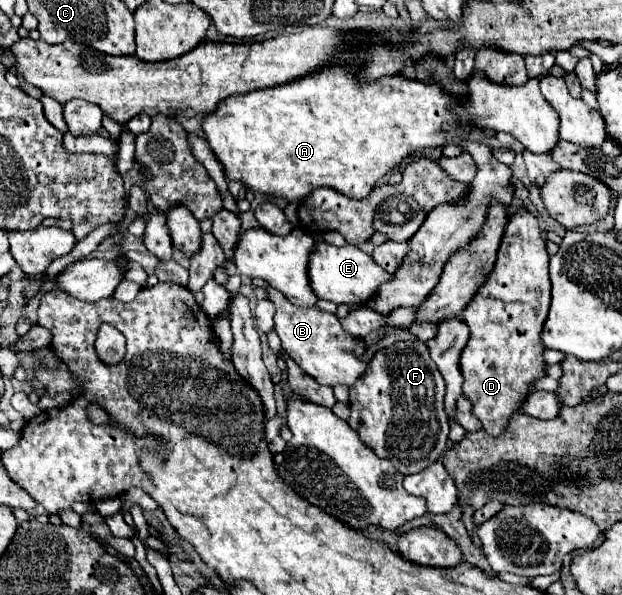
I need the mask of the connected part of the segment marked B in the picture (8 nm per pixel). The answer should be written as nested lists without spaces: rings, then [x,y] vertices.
[[[266,288],[266,298],[274,304],[274,330],[280,336],[282,348],[286,348],[288,356],[316,382],[324,386],[336,386],[346,384],[352,386],[360,374],[368,368],[366,362],[362,362],[362,356],[366,352],[366,344],[358,342],[350,334],[346,334],[334,314],[328,314],[318,308],[298,308],[290,304],[276,288]]]

